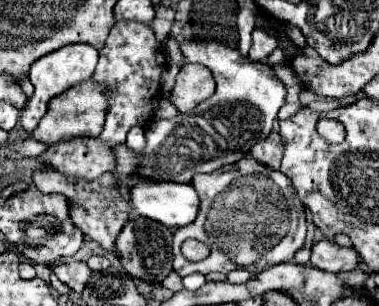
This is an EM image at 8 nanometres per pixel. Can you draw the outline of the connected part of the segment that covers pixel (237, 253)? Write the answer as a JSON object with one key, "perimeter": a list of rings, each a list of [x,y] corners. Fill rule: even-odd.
{"perimeter":[[[244,158],[244,160],[240,160],[238,164],[234,164],[230,170],[224,170],[222,174],[198,174],[198,176],[194,176],[194,180],[192,180],[192,186],[198,190],[198,194],[200,194],[200,212],[198,212],[198,218],[194,220],[194,224],[188,224],[186,228],[178,228],[176,232],[174,232],[174,272],[178,274],[178,276],[188,276],[188,274],[194,274],[194,272],[198,272],[198,274],[210,274],[210,272],[230,272],[230,270],[238,270],[238,268],[244,268],[244,270],[248,270],[250,274],[254,274],[254,272],[262,272],[262,268],[270,268],[270,266],[274,266],[274,264],[282,264],[284,260],[292,260],[294,258],[294,254],[304,246],[304,238],[306,238],[306,218],[304,218],[304,206],[302,206],[302,202],[298,200],[298,196],[296,194],[284,194],[282,192],[282,188],[290,188],[290,190],[294,190],[292,186],[290,186],[292,182],[286,178],[286,176],[278,176],[272,168],[266,168],[266,166],[262,166],[262,164],[258,164],[256,160],[252,160],[252,158]],[[188,238],[194,238],[194,240],[200,240],[200,242],[204,242],[208,248],[210,248],[210,256],[208,258],[204,258],[204,260],[200,260],[200,262],[190,262],[190,260],[186,260],[184,256],[182,256],[182,252],[180,252],[180,246],[182,246],[182,242],[184,240],[188,240]]]}

